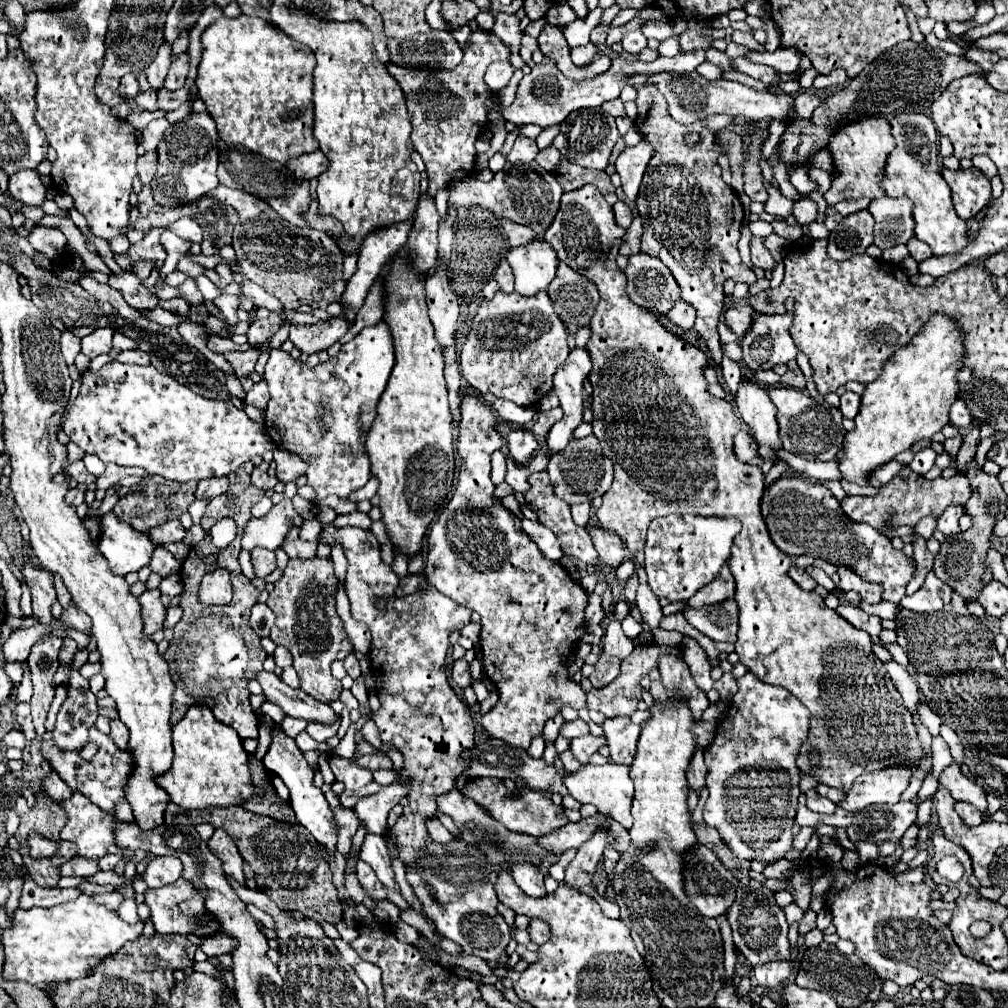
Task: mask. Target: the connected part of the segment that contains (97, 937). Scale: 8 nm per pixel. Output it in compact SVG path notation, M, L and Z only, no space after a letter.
M80 896L74 902L64 902L52 908L16 910L12 928L4 932L4 980L24 980L44 988L50 982L68 982L86 978L104 958L118 954L118 950L142 936L142 922L128 924L116 910L96 904L90 896Z

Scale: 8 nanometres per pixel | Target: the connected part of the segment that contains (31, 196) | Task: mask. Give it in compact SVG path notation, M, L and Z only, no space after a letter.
M20 170L8 180L8 194L24 206L42 206L46 200L46 186L36 170Z

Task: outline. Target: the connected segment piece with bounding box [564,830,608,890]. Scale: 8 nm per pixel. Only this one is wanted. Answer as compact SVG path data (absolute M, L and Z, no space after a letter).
M598 830L588 842L584 842L578 848L576 858L570 862L570 866L566 868L566 876L564 882L568 888L580 890L582 886L592 884L592 878L596 874L596 866L598 860L602 858L602 850L604 850L604 840L606 840L606 830Z

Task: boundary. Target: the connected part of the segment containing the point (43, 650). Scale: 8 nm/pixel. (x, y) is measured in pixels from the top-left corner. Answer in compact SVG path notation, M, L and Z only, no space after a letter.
M50 636L34 644L30 658L28 658L28 666L32 672L32 684L34 684L34 694L32 694L30 704L32 704L32 718L34 718L34 728L38 736L46 732L46 714L54 698L52 678L58 670L60 644L62 644L62 638Z

